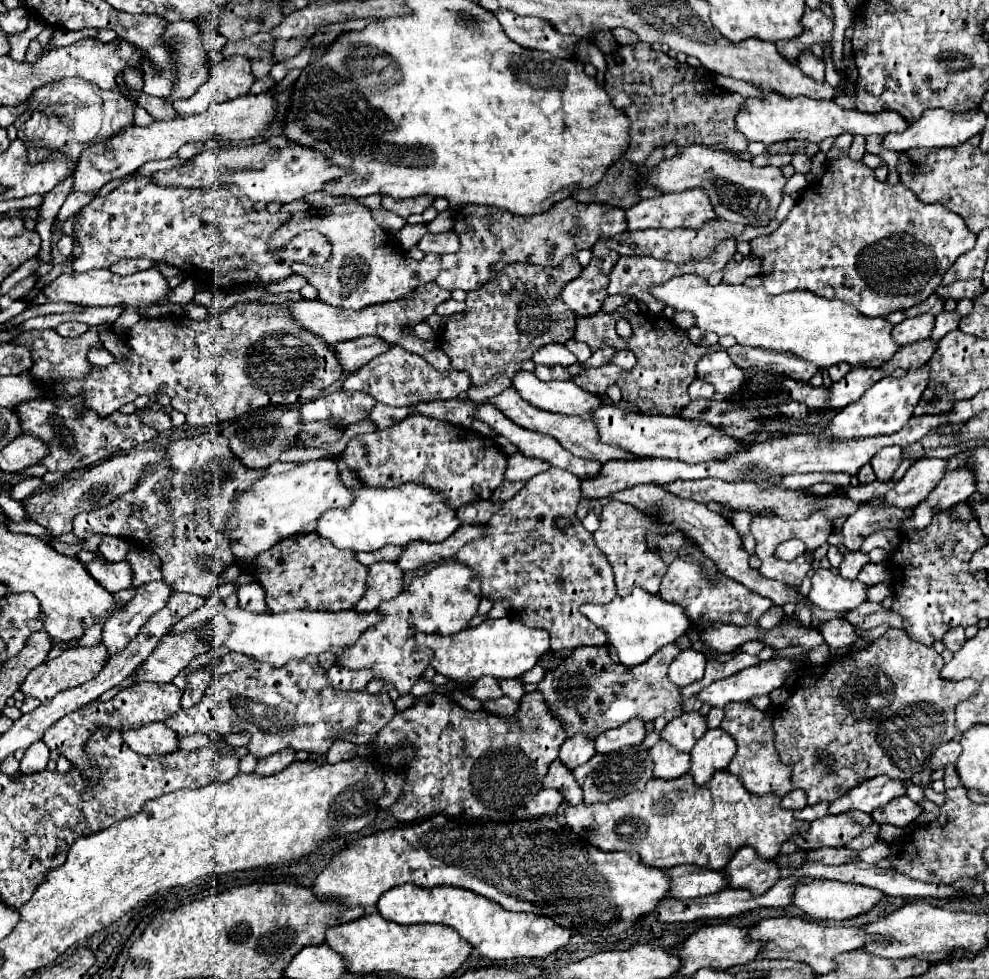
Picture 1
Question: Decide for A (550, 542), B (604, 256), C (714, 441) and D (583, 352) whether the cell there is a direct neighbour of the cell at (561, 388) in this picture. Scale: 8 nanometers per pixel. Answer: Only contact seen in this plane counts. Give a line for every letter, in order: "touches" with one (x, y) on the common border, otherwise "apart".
A: apart
B: apart
C: touches (596, 408)
D: apart

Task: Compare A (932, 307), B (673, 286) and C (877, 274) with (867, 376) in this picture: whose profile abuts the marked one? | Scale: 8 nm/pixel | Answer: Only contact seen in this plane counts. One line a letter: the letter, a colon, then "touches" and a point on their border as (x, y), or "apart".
A: apart
B: touches (866, 366)
C: apart

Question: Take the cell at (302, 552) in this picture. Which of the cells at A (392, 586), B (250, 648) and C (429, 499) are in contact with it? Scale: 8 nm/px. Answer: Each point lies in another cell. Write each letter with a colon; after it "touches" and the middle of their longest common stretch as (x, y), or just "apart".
A: touches (365, 588)
B: touches (312, 609)
C: touches (332, 543)

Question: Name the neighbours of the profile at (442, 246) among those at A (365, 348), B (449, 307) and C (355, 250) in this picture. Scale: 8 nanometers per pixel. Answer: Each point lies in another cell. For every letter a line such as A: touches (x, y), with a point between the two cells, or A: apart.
A: apart
B: apart
C: touches (433, 252)

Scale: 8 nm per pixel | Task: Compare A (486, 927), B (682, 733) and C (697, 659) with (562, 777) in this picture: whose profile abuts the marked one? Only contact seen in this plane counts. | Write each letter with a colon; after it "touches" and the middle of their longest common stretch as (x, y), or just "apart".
A: apart
B: apart
C: apart

